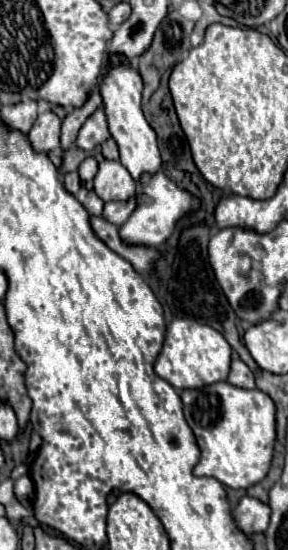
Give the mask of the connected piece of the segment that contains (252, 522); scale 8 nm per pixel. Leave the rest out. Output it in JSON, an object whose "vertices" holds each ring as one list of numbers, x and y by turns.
{"vertices":[[245,495,235,507,233,507,233,515,237,525,247,533,263,533,269,525,269,517,271,517,271,507,267,503,261,503,259,499,253,499,249,495]]}

